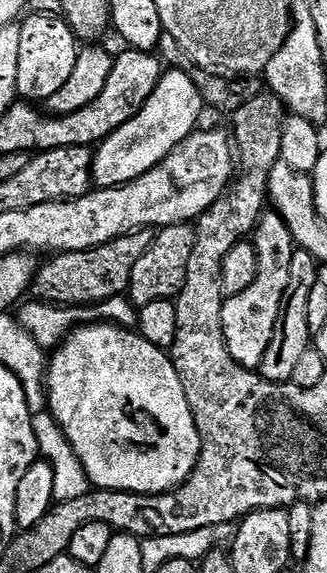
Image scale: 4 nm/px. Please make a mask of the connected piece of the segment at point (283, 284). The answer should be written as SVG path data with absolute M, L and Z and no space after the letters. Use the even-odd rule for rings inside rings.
M265 212L260 216L260 226L254 234L254 245L258 256L258 276L246 292L233 298L224 298L222 308L222 328L224 343L234 356L234 360L242 368L259 371L262 356L266 356L266 348L270 348L270 340L274 336L274 324L278 324L280 303L284 301L284 293L290 280L292 258L296 255L297 245L292 241L290 228L286 228L282 216L275 212ZM266 226L277 226L277 230L264 230Z

